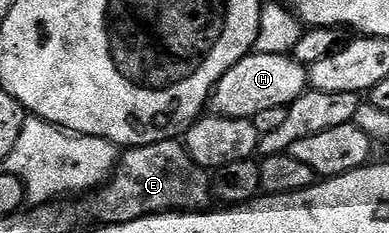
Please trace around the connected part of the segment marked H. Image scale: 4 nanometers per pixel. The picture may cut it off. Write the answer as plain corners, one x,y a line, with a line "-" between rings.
255,51
243,57
222,79
212,91
210,105
222,117
246,117
251,119
258,111
266,111
270,107
290,106
309,88
308,71
305,66
296,62
295,57
279,53
278,55
262,55

